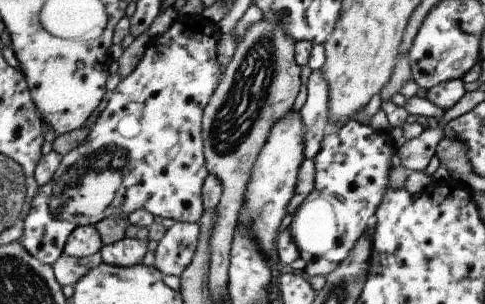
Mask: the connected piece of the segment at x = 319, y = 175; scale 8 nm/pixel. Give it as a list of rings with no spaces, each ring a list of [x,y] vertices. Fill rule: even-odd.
[[[354,119],[337,132],[329,130],[322,138],[314,162],[314,183],[311,192],[294,210],[289,225],[298,256],[303,258],[303,271],[309,277],[326,276],[353,248],[364,234],[367,218],[373,217],[382,196],[388,189],[387,176],[397,141]]]

